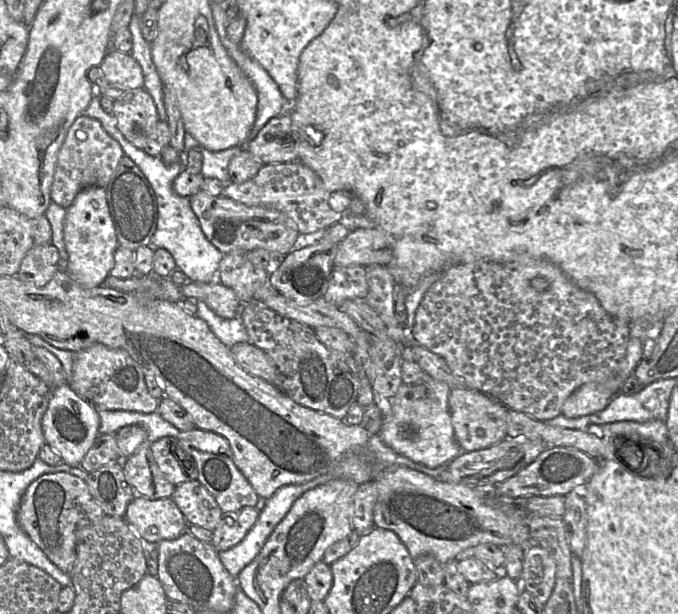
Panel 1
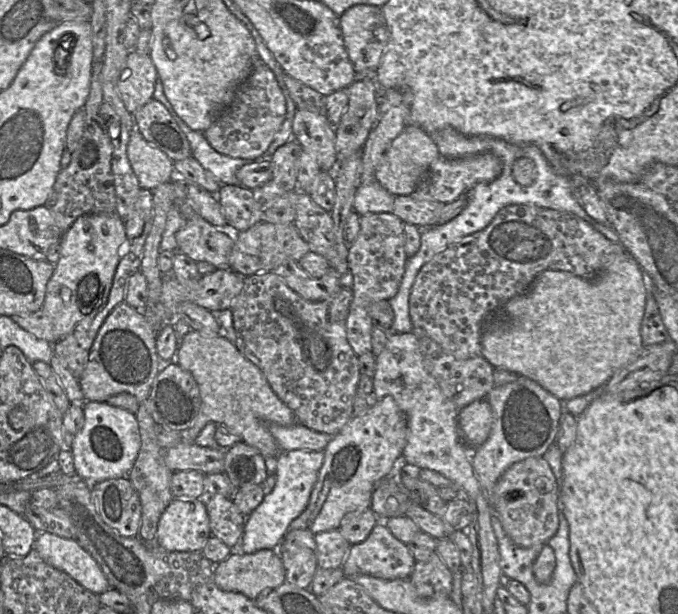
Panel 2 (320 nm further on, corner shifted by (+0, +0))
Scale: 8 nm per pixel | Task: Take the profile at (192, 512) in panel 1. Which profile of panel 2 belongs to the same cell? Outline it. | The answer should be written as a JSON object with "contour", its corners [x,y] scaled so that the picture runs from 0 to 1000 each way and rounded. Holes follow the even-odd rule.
{"contour":[[[327,806],[302,813],[311,871],[344,891],[357,875],[363,840],[354,836],[341,813]]]}

